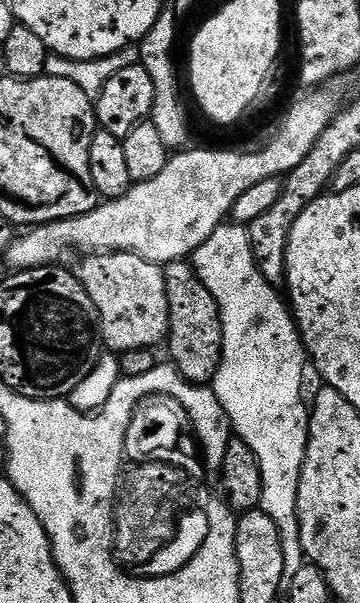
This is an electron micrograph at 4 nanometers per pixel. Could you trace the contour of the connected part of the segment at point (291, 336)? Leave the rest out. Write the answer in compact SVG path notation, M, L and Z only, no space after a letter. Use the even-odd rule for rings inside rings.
M237 223L218 225L216 231L212 231L212 235L208 235L204 244L193 253L192 264L204 287L212 291L212 299L216 299L216 307L220 311L222 358L212 388L216 399L220 399L220 407L224 407L228 415L233 436L248 443L260 463L260 475L264 479L260 508L268 515L268 519L272 519L272 523L276 523L276 531L280 531L280 543L284 547L284 582L288 583L304 564L298 522L298 492L310 438L310 409L307 398L306 401L302 398L306 365L308 369L306 347L302 344L302 334L298 331L298 324L283 294L270 285L268 279L264 279L260 267L256 267L247 226Z

